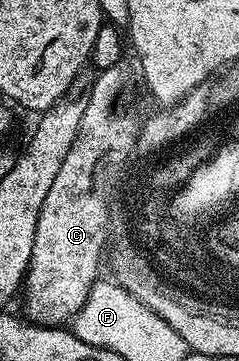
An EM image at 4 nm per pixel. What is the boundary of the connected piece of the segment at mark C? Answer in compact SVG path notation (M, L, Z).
M126 62L112 65L92 78L87 91L85 117L81 117L81 129L73 141L73 149L69 149L61 170L57 172L57 178L45 197L45 205L41 205L41 213L37 217L37 233L33 233L31 264L27 266L27 277L21 291L23 307L31 311L30 322L45 327L66 324L81 309L92 285L100 278L101 263L95 260L95 255L104 256L104 252L99 250L99 243L103 243L103 211L107 211L108 192L116 186L118 175L124 174L123 166L135 151L141 126L138 118L135 120L133 116L115 108L131 83L131 71L127 66Z

